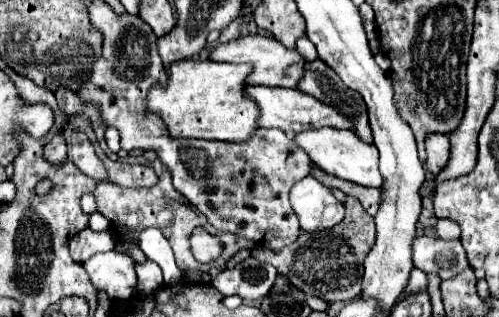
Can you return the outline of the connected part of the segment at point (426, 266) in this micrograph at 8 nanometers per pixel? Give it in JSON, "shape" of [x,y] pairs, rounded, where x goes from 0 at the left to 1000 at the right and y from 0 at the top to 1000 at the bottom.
{"shape":[[[834,748],[830,754],[830,842],[846,849],[850,861],[882,861],[882,842],[870,830],[870,804],[882,785],[902,785],[918,804],[910,842],[886,849],[886,868],[882,868],[886,880],[902,880],[938,842],[934,798],[930,798],[922,760],[882,760],[882,754],[866,754],[866,748]]]}

